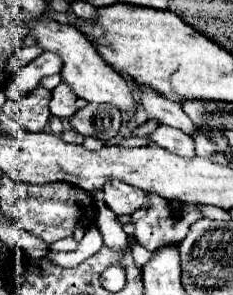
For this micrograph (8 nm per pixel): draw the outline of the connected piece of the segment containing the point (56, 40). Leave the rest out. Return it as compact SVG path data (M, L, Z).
M37 19L31 23L31 35L37 39L37 43L45 51L53 51L63 59L63 71L61 77L71 89L85 101L99 101L99 103L109 103L117 107L119 111L125 111L127 115L135 113L135 99L131 95L129 83L109 65L101 59L101 55L95 51L95 47L87 41L87 37L77 31L71 25L61 25L53 19Z

